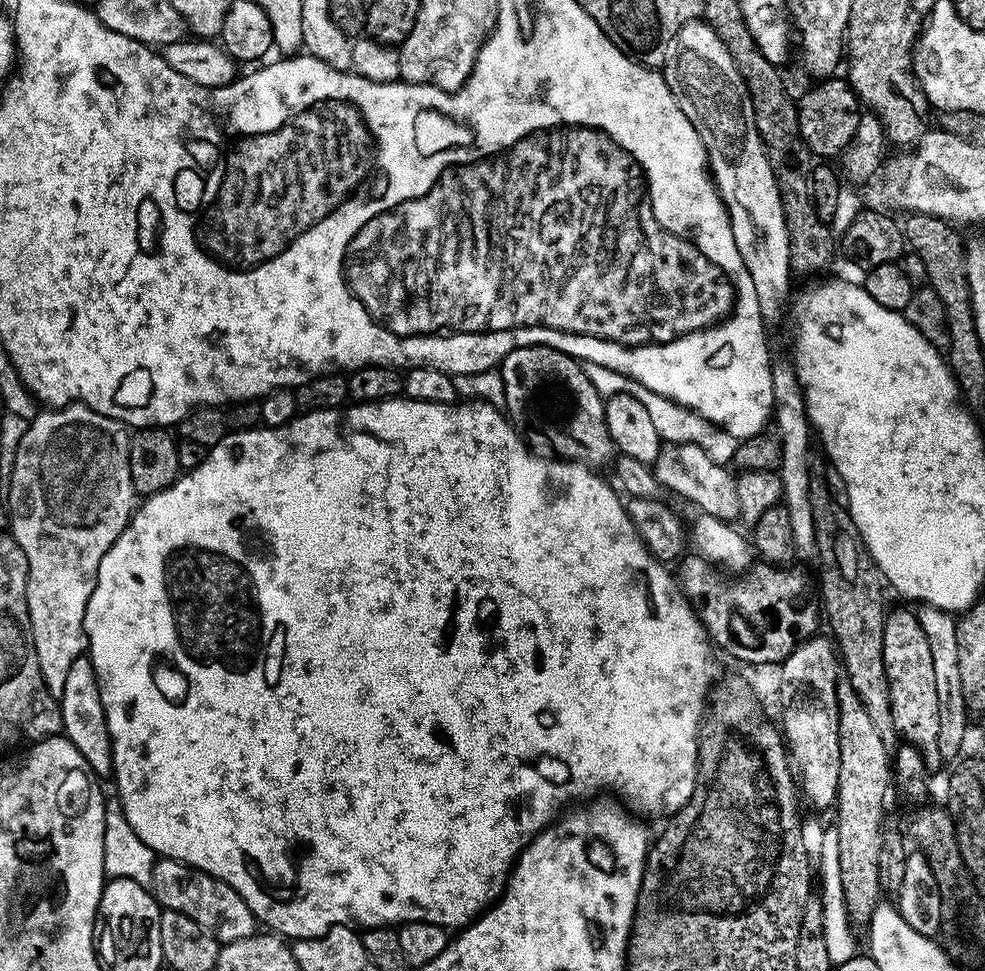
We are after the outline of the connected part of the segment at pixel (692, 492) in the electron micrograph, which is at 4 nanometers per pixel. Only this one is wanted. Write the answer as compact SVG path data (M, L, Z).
M665 443L661 447L654 465L656 480L661 489L669 488L677 492L684 500L689 500L694 509L716 519L727 522L740 520L740 507L738 506L738 486L736 476L723 464L714 462L706 450L693 444Z

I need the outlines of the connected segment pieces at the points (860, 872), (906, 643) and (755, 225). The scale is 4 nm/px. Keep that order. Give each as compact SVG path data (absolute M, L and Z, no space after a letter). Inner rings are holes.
M846 678L836 681L838 698L838 790L834 826L838 830L838 863L842 869L842 890L846 894L848 919L856 926L867 926L881 901L878 854L882 845L883 818L886 813L884 795L893 783L890 750L882 742L866 706L854 694L854 686Z
M896 608L885 615L882 658L897 733L922 753L929 769L936 770L942 764L942 757L938 746L938 693L934 691L934 658L930 658L930 642L926 642L926 630L922 630L919 615L915 611Z
M693 22L676 32L662 75L682 114L690 118L690 126L694 126L698 138L702 138L708 171L728 211L738 254L742 254L742 262L746 270L750 270L760 314L765 321L772 322L783 308L785 311L789 299L790 238L778 182L758 134L746 82L730 58L730 50L726 50L722 38L718 38L706 22Z

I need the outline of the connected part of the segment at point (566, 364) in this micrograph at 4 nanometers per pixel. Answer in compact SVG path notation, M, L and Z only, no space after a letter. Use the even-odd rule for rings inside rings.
M548 344L522 346L505 354L498 365L504 383L504 403L506 415L521 433L537 432L546 443L552 444L557 457L569 462L579 462L600 470L603 464L611 465L614 459L614 445L610 430L604 421L605 397L590 382L585 365L565 352L554 350Z

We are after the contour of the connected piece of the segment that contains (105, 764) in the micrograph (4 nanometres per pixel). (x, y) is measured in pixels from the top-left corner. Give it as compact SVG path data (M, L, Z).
M87 655L79 656L74 666L70 666L70 678L66 678L66 686L63 692L59 693L58 707L64 723L63 735L67 736L70 742L74 742L74 746L78 746L78 754L86 758L86 762L97 777L111 777L112 739L106 726L106 714L102 710L102 698L94 674L94 666Z

